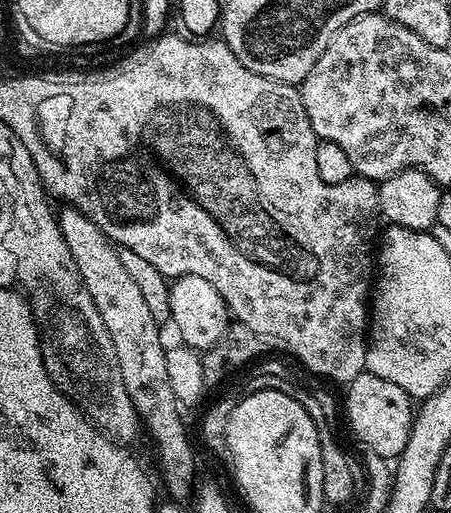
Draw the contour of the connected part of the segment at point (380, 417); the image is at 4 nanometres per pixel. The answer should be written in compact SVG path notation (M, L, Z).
M365 370L345 388L346 419L352 430L358 434L358 439L369 450L387 461L397 460L402 454L404 445L408 445L410 430L416 414L415 404L410 395L400 389L400 385L392 385L392 381L384 381L384 377L376 377Z

